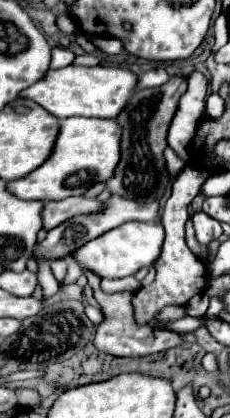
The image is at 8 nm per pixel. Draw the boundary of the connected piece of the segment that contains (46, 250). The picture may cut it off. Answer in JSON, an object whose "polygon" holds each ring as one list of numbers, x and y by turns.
{"polygon":[[113,194,113,196,107,198,103,210,91,212,91,214,79,214,75,218,69,218,67,222,59,224,57,228,49,230,47,238,39,244,39,254,43,254,43,258,49,258,49,260,65,258,67,254,71,254,73,250,77,250,85,242,89,242,89,240,93,240,93,238,97,238,97,236,101,236,101,234,105,234,105,232,109,232,109,230,113,230,113,228,117,228,125,222,133,222,133,220,137,220,137,222,156,221,159,208,158,200,155,200,155,202,141,202,137,199,126,199,123,196]]}

